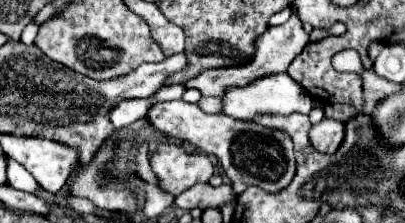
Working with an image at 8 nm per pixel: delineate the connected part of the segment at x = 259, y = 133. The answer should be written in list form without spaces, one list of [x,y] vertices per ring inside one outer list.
[[[185,100],[157,102],[149,108],[145,120],[163,134],[191,142],[197,150],[217,156],[225,174],[233,182],[235,194],[241,194],[249,186],[261,186],[267,192],[279,192],[293,180],[293,142],[289,136],[285,136],[285,132],[263,128],[257,122],[233,120],[225,114],[205,114],[201,108],[197,108],[197,104],[189,104]]]

